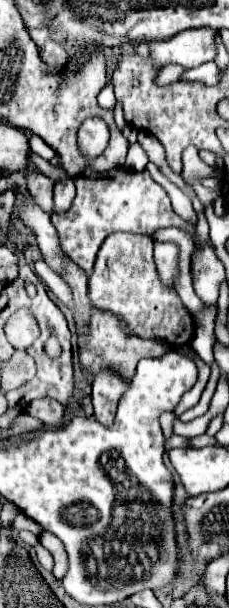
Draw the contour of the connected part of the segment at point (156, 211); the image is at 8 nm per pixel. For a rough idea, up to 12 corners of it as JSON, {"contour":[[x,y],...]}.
{"contour":[[84,171],[52,215],[66,255],[92,273],[116,231],[196,227],[148,171]]}

